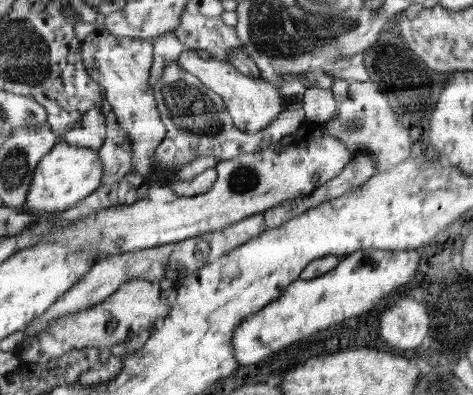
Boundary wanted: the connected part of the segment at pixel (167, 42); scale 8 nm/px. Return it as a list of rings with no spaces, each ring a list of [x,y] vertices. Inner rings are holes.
[[[174,32],[161,34],[159,38],[155,38],[153,46],[153,63],[150,68],[149,85],[154,86],[155,83],[163,76],[164,69],[167,64],[178,59],[180,53],[185,46]]]

